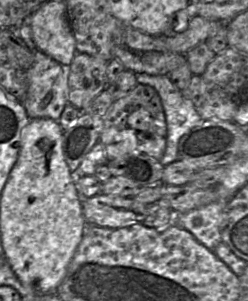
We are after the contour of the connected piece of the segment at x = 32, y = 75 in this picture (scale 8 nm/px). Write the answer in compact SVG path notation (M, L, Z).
M28 21L16 28L16 35L20 37L34 56L33 65L26 70L28 89L23 106L31 119L49 118L58 121L68 103L68 66L61 65L37 48Z

